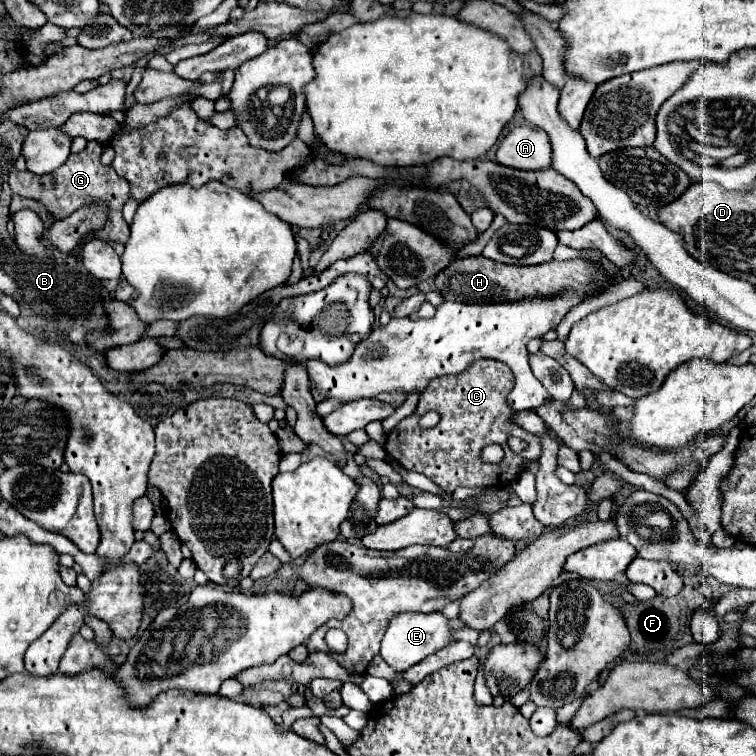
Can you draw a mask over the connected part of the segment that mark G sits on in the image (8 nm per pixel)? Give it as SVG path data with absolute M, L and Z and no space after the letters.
M90 141L84 151L72 153L68 157L68 161L60 169L56 169L52 173L52 179L54 179L52 187L46 187L42 183L42 177L34 175L32 171L12 171L10 173L10 187L12 187L12 191L18 193L24 199L34 199L34 201L42 203L46 207L48 215L52 215L54 219L62 219L62 217L74 213L76 209L80 209L84 205L90 205L90 203L96 203L96 201L106 203L106 207L108 207L108 221L104 223L104 227L100 231L92 231L92 233L84 235L82 243L72 251L72 255L76 255L76 259L82 259L82 247L84 247L84 243L88 243L92 239L126 243L128 237L130 237L130 227L122 219L122 207L124 207L126 199L130 197L130 185L110 165L102 165L100 151L102 151L100 143Z

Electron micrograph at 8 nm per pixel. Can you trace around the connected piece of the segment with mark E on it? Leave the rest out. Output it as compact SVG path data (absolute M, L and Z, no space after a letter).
M400 613L396 619L390 621L390 625L384 633L382 649L380 649L382 659L398 673L410 669L412 665L416 665L424 657L428 657L428 655L432 655L432 653L436 653L436 651L454 643L454 639L452 639L454 629L448 623L450 623L450 619L444 617L442 613L428 613L428 615Z

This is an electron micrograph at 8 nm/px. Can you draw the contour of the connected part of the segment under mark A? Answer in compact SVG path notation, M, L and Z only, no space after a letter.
M514 127L498 145L496 161L506 167L526 171L548 169L552 163L550 139L544 131L536 127Z

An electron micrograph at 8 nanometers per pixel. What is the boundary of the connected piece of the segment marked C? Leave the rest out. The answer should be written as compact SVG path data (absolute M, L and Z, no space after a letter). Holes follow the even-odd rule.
M478 359L464 373L434 377L428 383L428 389L420 393L416 413L402 419L388 433L384 449L404 469L426 475L444 491L452 493L460 485L504 489L518 477L520 463L524 459L538 459L542 453L542 439L514 423L514 415L518 411L514 411L506 401L512 389L512 369L496 359ZM430 409L440 413L440 423L432 431L424 431L418 427L418 417ZM508 435L514 435L526 443L522 455L512 453L512 449L508 447ZM490 443L498 443L504 449L504 459L496 465L486 465L480 459L482 447Z

